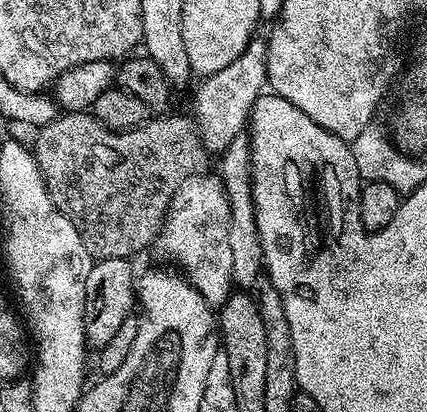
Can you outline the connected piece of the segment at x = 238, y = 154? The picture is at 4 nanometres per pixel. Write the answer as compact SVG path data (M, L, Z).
M245 134L236 137L236 141L232 141L232 145L228 145L228 149L221 152L219 159L222 160L218 163L216 174L226 190L228 209L230 210L228 242L232 248L232 277L239 288L254 289L259 286L258 278L263 278L264 264L262 262L260 233L256 229L256 209L252 197L254 185L252 183L249 138Z

